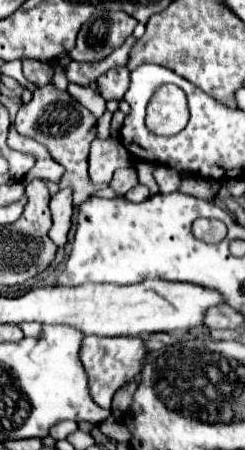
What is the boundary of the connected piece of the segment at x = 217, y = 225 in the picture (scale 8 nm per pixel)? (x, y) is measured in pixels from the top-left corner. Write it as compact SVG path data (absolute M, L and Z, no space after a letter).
M199 218L193 222L193 236L197 240L215 244L221 242L227 236L227 226L221 220L207 220L207 218Z

